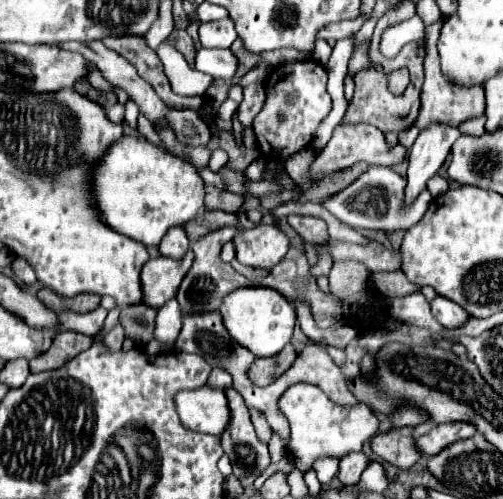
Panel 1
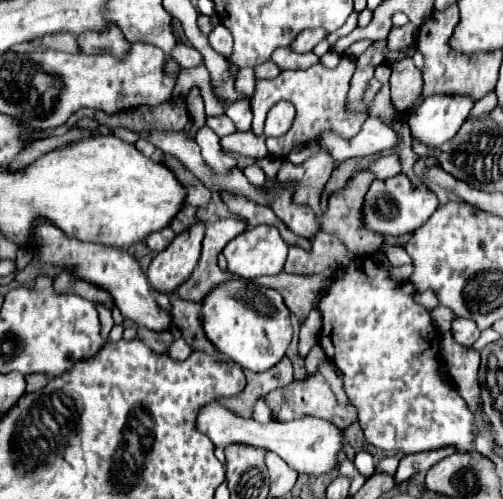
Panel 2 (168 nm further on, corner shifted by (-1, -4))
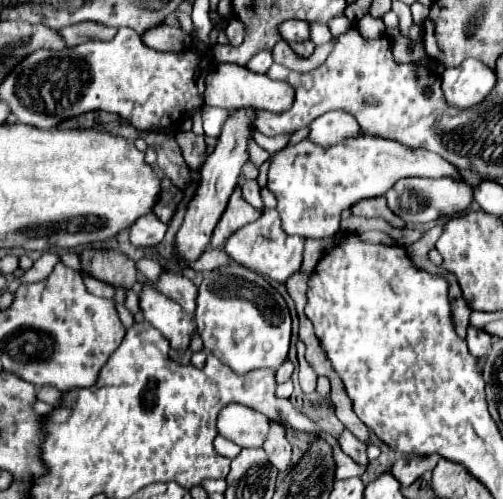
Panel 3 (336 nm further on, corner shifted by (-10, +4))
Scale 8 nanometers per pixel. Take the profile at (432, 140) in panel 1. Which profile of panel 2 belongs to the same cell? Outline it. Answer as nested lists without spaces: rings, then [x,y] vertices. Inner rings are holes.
[[[431,95],[409,117],[409,127],[419,141],[439,147],[459,131],[473,105],[469,95]]]

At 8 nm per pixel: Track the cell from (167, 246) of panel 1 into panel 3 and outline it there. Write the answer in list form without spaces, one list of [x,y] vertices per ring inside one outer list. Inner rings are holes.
[[[148,213],[130,227],[130,241],[138,247],[154,247],[164,239],[166,229],[166,223],[162,223],[154,213]]]

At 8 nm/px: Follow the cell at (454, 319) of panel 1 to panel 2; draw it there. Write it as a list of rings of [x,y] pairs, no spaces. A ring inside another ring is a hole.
[[[461,317],[453,321],[451,333],[453,333],[453,339],[455,339],[459,345],[463,345],[463,347],[471,347],[471,345],[479,339],[479,329],[477,329],[477,325],[473,325],[473,321],[461,319]]]

